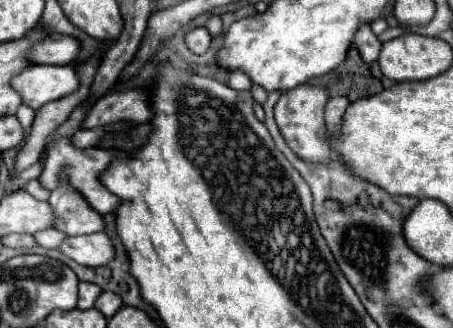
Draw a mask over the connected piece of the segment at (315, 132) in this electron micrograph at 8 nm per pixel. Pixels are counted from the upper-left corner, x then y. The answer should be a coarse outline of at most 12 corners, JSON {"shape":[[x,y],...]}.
{"shape":[[299,85],[275,105],[285,143],[307,163],[331,163],[327,89]]}

